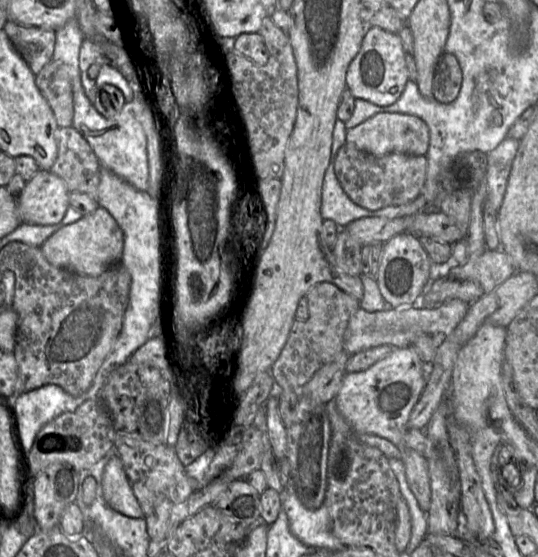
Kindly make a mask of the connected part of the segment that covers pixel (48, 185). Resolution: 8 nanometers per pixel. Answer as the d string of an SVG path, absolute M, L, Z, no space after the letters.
M39 170L16 198L21 222L36 225L59 223L69 207L70 191L62 178Z

